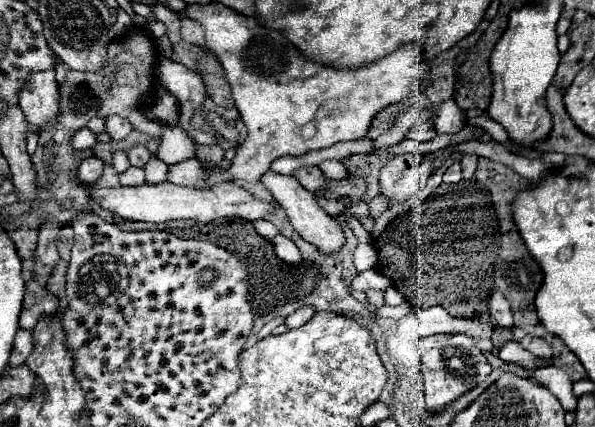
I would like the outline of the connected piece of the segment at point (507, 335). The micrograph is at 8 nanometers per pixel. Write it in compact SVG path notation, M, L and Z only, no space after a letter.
M495 329L493 331L493 345L497 347L497 349L501 349L505 343L509 343L509 341L517 341L515 339L515 335L513 335L513 329Z

